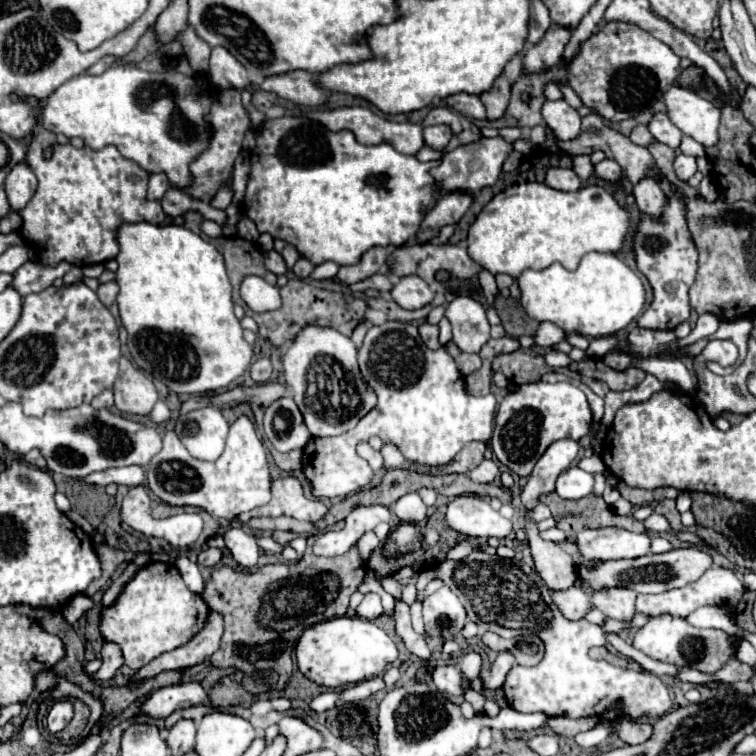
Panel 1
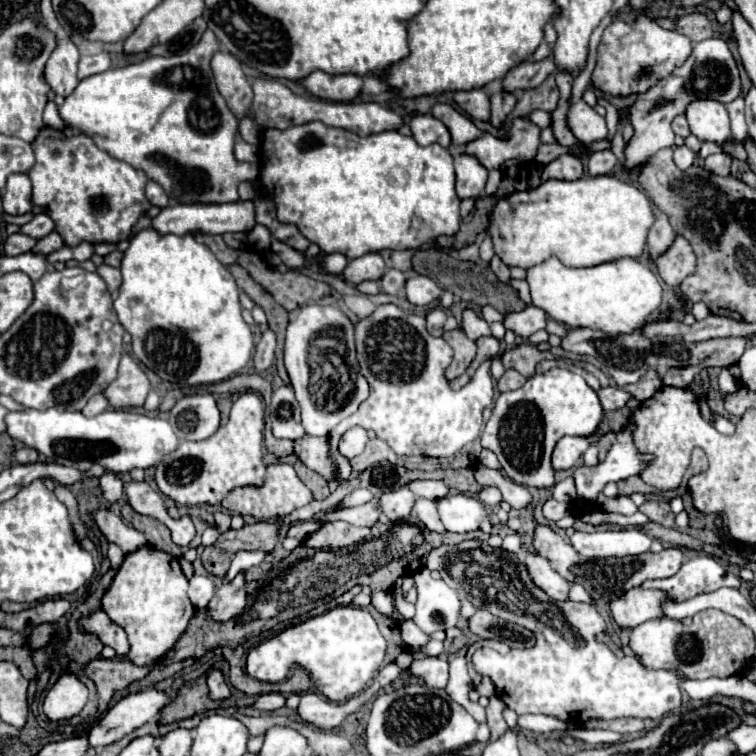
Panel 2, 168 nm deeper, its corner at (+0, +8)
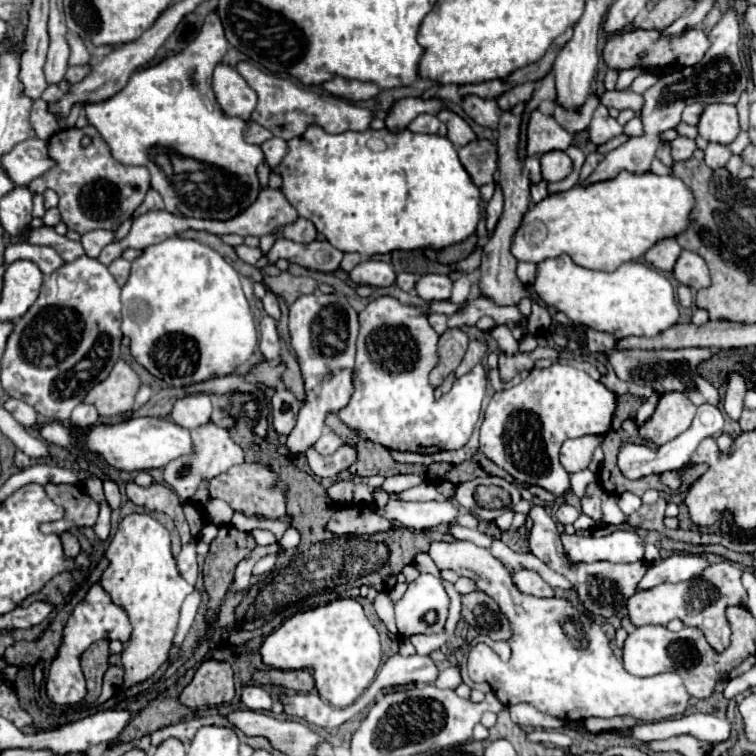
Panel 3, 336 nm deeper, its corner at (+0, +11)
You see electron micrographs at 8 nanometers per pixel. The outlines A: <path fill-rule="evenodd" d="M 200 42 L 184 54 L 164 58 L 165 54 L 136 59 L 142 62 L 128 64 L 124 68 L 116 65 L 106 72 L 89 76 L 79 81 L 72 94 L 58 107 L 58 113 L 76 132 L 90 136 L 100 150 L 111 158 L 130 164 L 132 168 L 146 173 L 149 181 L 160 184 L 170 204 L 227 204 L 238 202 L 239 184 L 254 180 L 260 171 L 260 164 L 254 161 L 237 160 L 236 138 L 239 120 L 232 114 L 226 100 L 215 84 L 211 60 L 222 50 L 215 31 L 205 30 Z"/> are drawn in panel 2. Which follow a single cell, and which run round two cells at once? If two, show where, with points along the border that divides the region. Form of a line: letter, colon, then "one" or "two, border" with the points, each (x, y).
A: one

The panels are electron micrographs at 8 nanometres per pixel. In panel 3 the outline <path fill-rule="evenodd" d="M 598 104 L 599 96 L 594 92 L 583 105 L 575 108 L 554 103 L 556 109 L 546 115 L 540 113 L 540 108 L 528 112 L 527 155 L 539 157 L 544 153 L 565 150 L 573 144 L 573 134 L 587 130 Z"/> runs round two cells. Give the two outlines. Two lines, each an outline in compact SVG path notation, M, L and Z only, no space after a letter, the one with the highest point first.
M594 92L583 105L575 108L563 107L554 103L553 107L556 109L550 111L550 116L554 117L554 120L558 122L562 129L565 129L570 134L575 134L587 130L592 114L594 114L598 104L599 96L598 93Z
M541 109L532 110L530 114L526 152L528 156L542 156L544 153L565 150L573 144L573 134L562 129L550 113L542 115Z

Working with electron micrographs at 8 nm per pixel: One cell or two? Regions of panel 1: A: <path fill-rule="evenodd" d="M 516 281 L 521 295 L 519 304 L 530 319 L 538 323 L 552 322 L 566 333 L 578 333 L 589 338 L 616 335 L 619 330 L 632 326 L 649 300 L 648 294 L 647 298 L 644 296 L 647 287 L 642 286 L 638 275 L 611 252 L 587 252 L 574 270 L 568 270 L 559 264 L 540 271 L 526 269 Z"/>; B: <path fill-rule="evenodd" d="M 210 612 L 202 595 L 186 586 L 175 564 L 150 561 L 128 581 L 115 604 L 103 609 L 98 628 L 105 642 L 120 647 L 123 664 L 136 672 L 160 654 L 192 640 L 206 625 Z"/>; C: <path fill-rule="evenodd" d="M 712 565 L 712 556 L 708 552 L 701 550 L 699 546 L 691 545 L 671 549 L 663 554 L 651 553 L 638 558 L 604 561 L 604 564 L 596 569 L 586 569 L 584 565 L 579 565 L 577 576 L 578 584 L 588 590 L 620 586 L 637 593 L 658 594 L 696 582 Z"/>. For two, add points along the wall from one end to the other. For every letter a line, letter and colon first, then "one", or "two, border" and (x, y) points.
A: one
B: one
C: one

